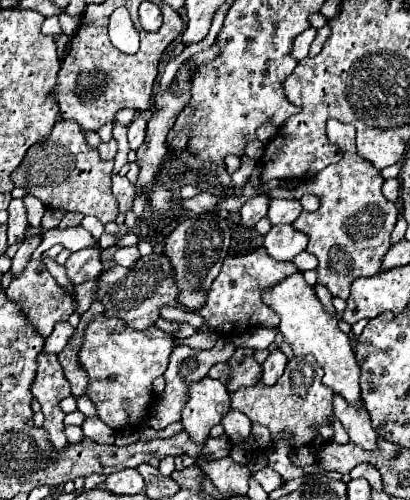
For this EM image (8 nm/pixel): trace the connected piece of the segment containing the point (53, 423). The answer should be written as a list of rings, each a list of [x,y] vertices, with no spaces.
[[[40,353],[38,355],[38,369],[32,383],[32,395],[42,405],[42,413],[46,417],[44,429],[50,435],[50,443],[54,449],[62,449],[68,445],[64,437],[64,411],[58,403],[70,395],[70,383],[62,373],[58,363],[58,355],[54,353]]]

